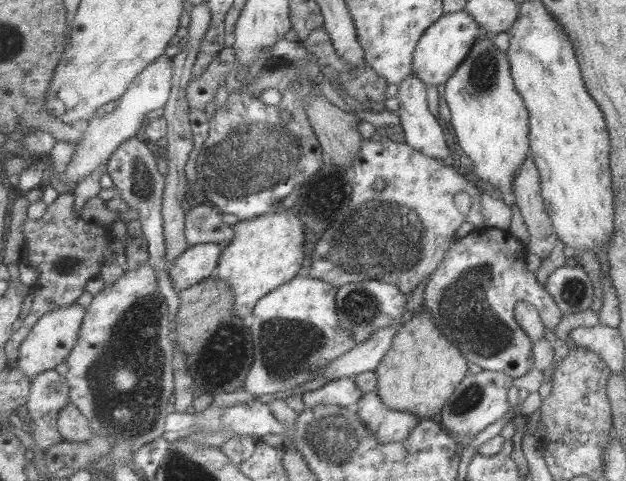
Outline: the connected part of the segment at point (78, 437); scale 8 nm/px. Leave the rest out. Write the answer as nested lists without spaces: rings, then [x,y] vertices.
[[[73,401],[61,412],[59,430],[71,442],[86,442],[96,435],[90,419]]]

